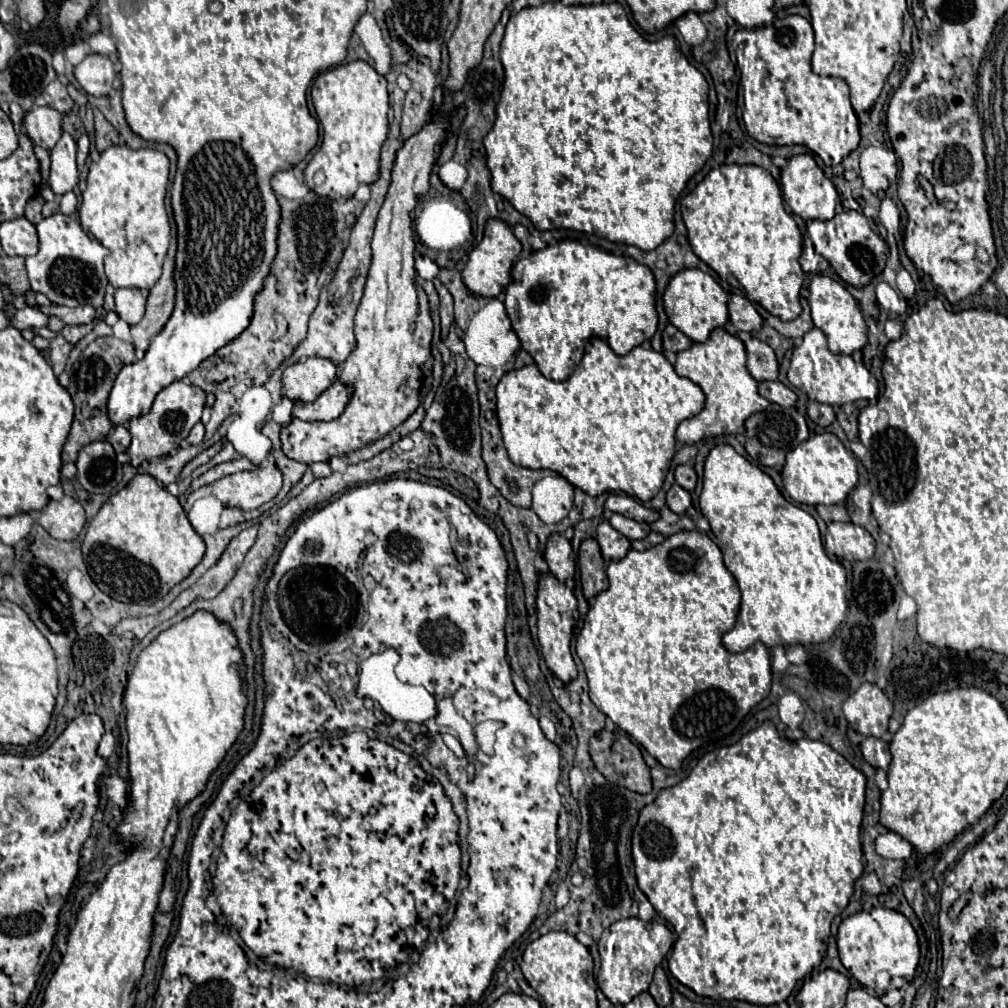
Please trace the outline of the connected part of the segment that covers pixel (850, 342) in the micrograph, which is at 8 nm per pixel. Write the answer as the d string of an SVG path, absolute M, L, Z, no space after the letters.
M814 276L810 282L810 310L812 310L812 320L814 326L820 328L824 332L824 336L828 338L828 348L834 354L844 354L850 356L856 350L862 350L864 344L868 342L866 338L866 322L862 318L862 312L856 304L856 300L852 298L852 294L836 280L828 278L828 276Z

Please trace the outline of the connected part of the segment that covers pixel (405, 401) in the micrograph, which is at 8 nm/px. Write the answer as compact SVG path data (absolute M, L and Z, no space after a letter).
M450 118L442 122L430 120L416 136L408 138L396 154L392 184L374 228L372 266L354 318L356 348L342 364L338 376L340 384L352 388L352 398L336 420L302 422L292 418L292 422L282 428L282 452L296 462L306 466L328 462L334 456L346 456L384 438L416 412L432 386L430 342L434 326L428 310L428 296L416 282L410 212L428 192L428 176L434 168L434 146L448 138L448 122Z

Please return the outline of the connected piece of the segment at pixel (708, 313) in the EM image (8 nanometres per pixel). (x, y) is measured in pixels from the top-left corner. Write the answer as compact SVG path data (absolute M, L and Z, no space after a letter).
M686 268L674 274L664 290L662 302L668 320L692 342L708 340L712 328L720 328L728 322L728 294L708 272L702 272L700 268Z

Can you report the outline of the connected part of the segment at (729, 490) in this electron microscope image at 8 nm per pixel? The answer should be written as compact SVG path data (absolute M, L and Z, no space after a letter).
M730 444L714 446L704 464L700 510L710 522L714 542L724 552L724 564L734 574L742 592L738 622L734 630L724 634L724 646L730 652L742 652L758 640L766 646L778 642L808 644L824 642L834 634L848 610L846 570L840 562L832 562L826 556L816 520L802 508L790 504L766 472L740 456Z

